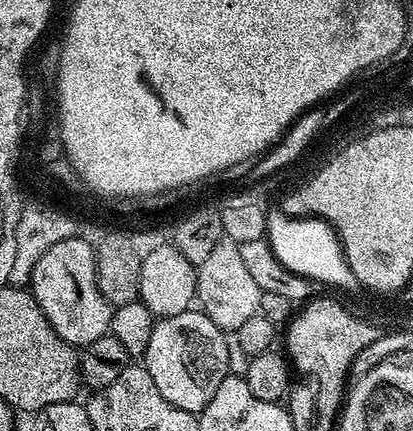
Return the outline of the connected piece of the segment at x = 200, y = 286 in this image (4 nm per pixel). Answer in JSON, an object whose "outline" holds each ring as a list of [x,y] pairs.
{"outline":[[[221,239],[196,270],[198,308],[225,331],[235,331],[242,327],[242,323],[246,323],[246,319],[260,312],[260,295],[258,283],[254,283],[254,278],[244,266],[240,246],[227,239]]]}

